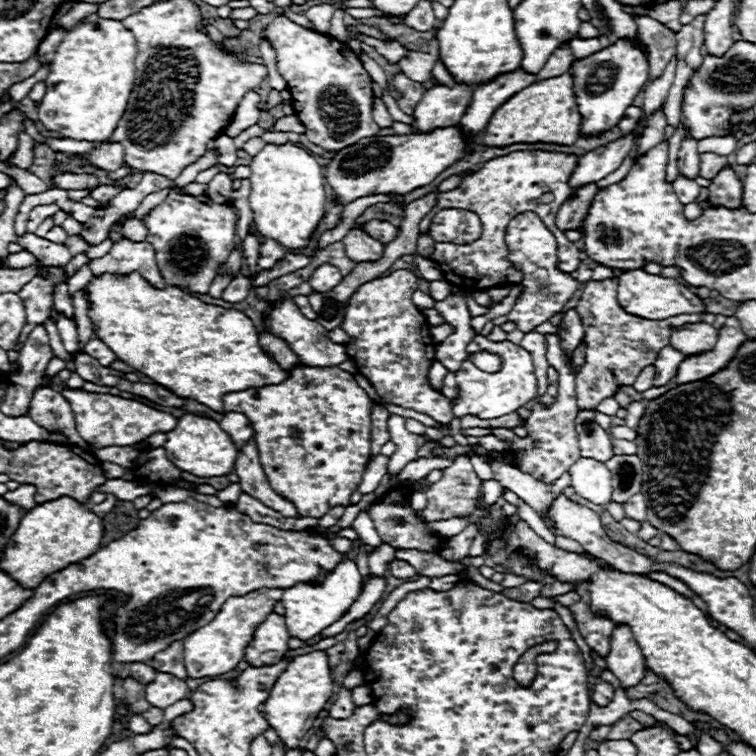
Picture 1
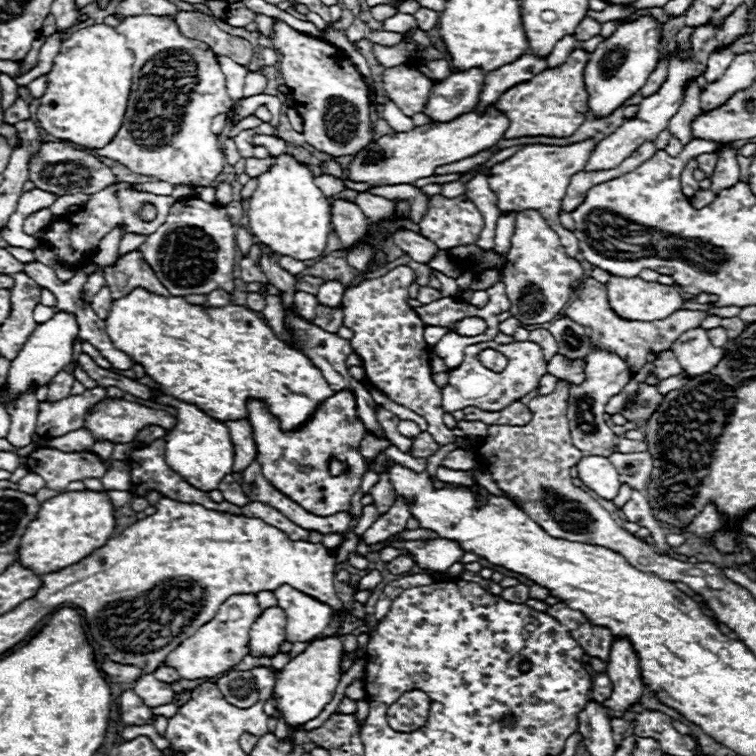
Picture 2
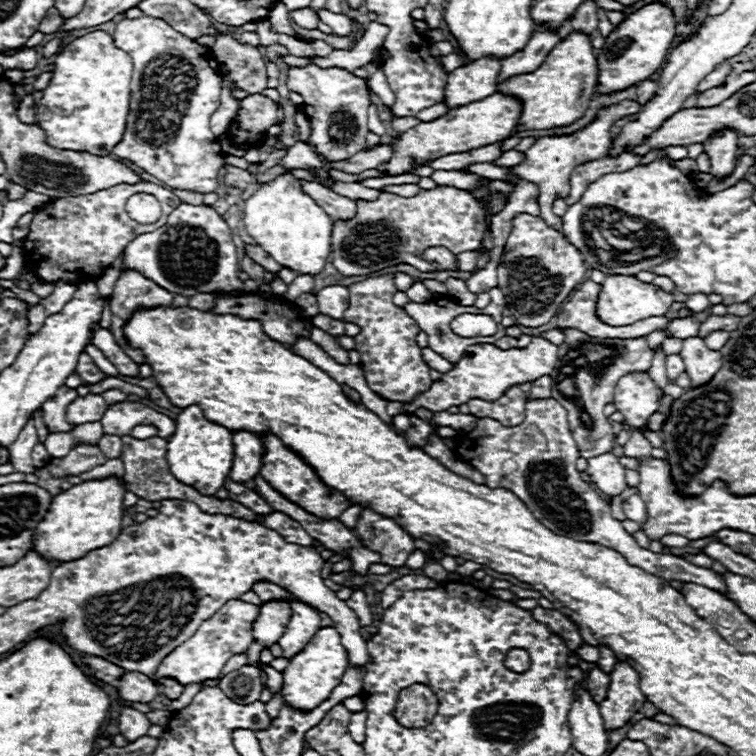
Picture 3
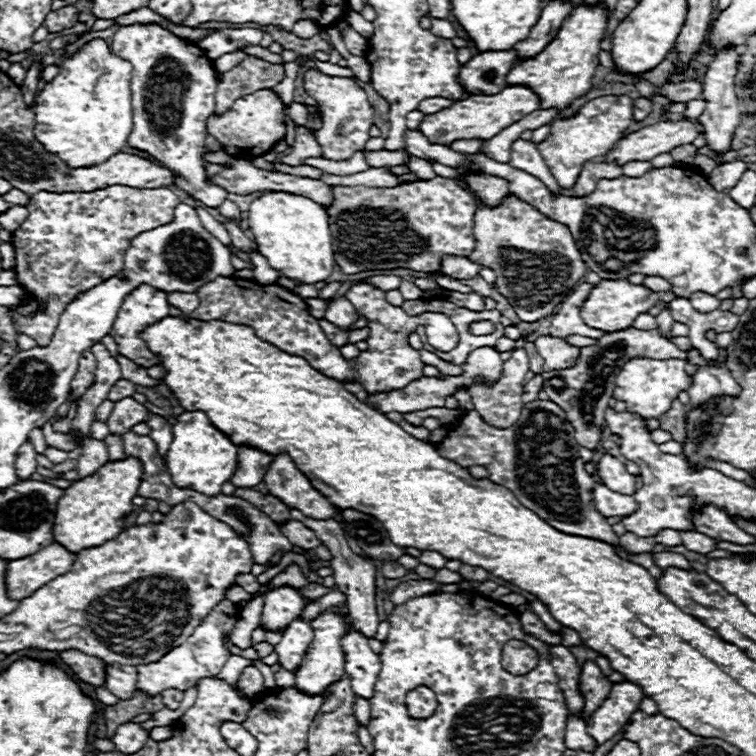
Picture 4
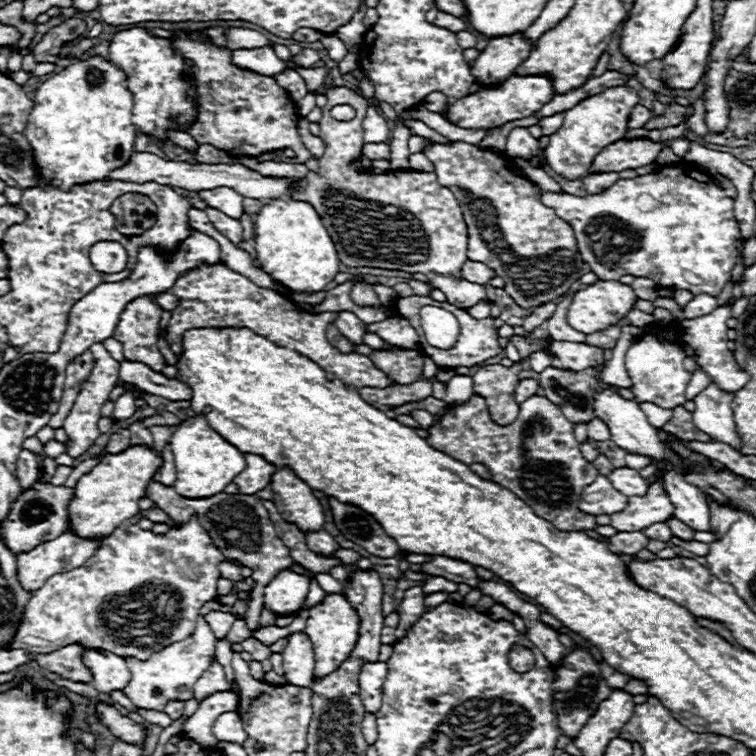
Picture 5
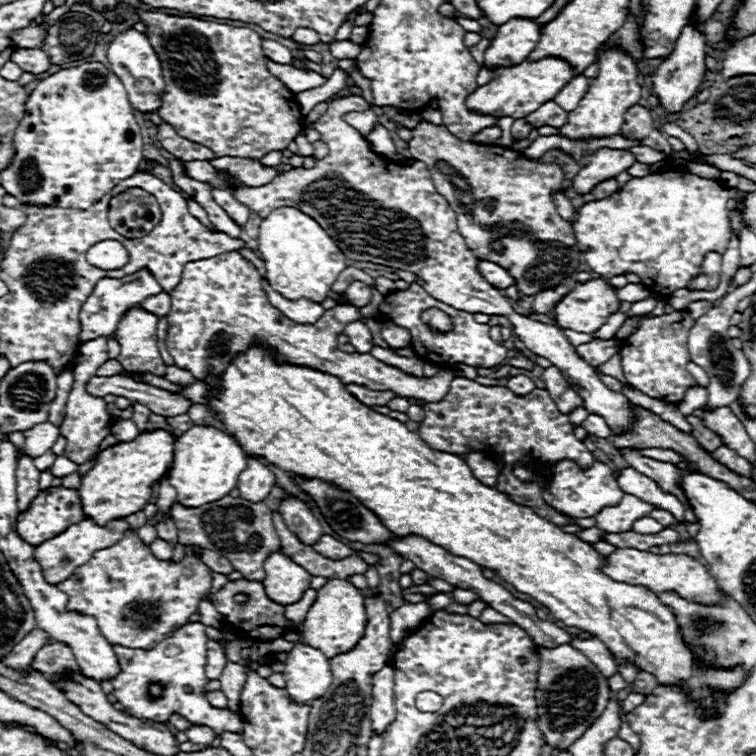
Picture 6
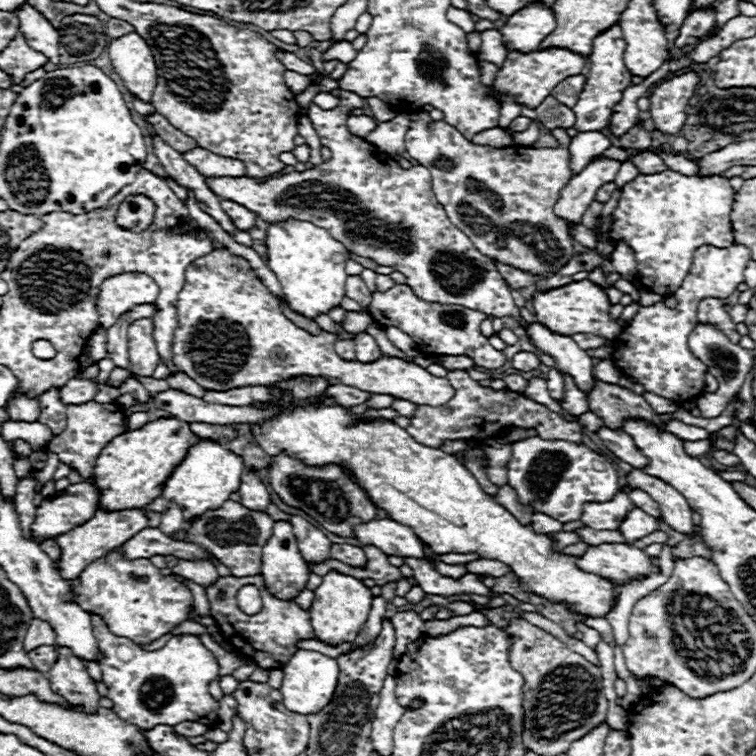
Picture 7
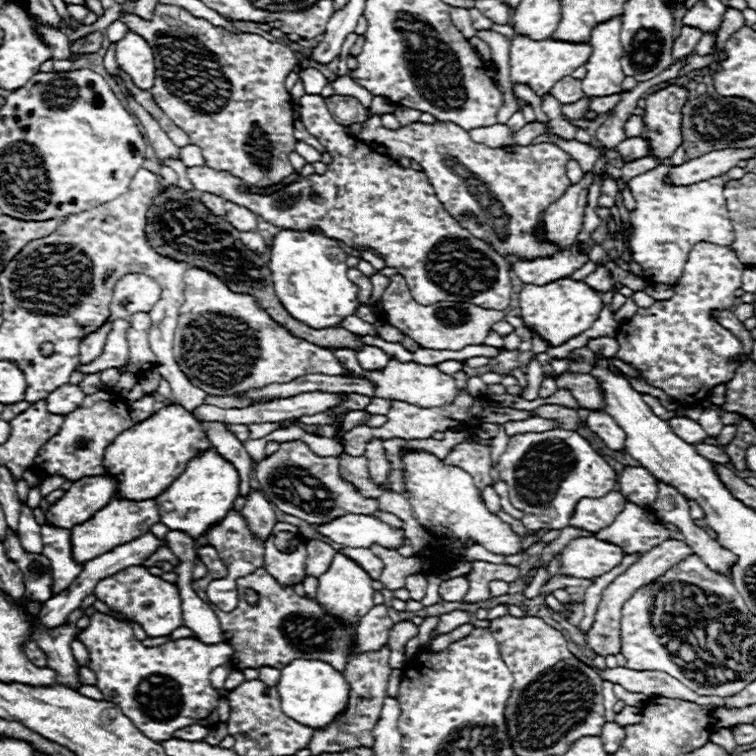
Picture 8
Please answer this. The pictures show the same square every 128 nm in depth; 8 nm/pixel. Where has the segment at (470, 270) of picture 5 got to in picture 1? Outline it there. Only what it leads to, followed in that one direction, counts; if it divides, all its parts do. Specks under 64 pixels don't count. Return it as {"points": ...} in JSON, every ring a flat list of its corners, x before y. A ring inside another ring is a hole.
{"points":[[370,220,370,222,364,222,364,224,358,224,358,228,364,230,366,234,370,234,372,238,376,238,382,244,392,242,398,234,398,228,392,226,388,220]]}

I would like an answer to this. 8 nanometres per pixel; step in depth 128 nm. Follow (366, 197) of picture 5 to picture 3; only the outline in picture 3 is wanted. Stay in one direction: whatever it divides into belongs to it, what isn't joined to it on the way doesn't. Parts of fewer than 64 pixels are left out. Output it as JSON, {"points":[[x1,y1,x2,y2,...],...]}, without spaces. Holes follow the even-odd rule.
{"points":[[308,64,288,70,288,88,304,98,304,114,310,120,310,142,328,160,344,160,366,148,370,96,362,78,344,68,320,68],[438,186,420,190,412,198,382,192,376,202,358,202,358,214,350,222,334,222,332,264,344,276,364,276,406,262,420,272,434,270,420,258,426,246,446,246,452,254,478,250,486,222,478,200,458,188]]}

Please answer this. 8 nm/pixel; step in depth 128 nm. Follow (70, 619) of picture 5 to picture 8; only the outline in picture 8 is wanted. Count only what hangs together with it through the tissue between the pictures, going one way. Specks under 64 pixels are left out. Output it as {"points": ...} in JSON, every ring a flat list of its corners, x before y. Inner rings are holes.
{"points":[[130,566,120,570,114,576,108,576,98,582,94,588,94,596,104,602,110,610,124,614,128,620,138,622,148,638,168,636,172,630,182,626,182,610,180,610,180,594,176,584,170,584,148,572,146,566]]}

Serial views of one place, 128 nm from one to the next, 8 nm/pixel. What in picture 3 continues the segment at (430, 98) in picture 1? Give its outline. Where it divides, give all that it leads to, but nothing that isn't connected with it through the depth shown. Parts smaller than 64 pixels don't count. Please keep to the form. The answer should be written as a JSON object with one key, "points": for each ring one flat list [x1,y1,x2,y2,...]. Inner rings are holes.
{"points":[[480,58,466,66,460,66,448,74,446,92,444,92,444,104,454,110,458,106,482,100,486,96,492,96,498,88,496,78,500,70,498,58]]}

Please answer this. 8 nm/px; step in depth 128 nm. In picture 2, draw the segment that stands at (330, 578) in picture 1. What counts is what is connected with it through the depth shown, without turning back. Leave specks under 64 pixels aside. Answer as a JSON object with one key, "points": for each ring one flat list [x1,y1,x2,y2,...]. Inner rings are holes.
{"points":[[280,586,274,590,278,606,286,612,286,640,288,642,306,642,318,636,330,622,334,610,328,604,314,600,312,596,294,590,290,586]]}

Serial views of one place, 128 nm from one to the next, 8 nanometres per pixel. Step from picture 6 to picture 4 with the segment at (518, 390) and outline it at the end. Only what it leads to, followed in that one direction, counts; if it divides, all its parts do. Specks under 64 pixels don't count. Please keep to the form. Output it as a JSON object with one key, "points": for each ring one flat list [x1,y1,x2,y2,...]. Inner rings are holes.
{"points":[[536,374,530,382,526,382,524,384,524,394,522,394,524,404,530,402,530,400,536,400,538,398,538,392,542,390,542,386,544,386,544,378,540,374]]}

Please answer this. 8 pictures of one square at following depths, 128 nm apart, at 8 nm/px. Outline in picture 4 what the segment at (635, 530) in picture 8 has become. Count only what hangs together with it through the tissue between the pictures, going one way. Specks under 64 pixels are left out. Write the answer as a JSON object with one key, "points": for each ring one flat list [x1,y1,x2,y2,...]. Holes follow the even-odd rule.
{"points":[[662,530,662,534,656,534,654,538,658,544,664,544,664,546,680,546,682,544,680,534,676,530]]}

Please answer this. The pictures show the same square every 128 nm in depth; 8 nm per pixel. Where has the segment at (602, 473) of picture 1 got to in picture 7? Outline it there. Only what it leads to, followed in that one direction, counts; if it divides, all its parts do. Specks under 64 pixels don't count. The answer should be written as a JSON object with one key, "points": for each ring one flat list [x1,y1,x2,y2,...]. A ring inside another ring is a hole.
{"points":[[634,468,626,474,626,486,648,492,658,502,662,510,662,520,676,532,682,532,682,534,696,532,696,526,692,524,692,510,686,498,680,492,676,492,672,486,662,482,660,478,648,476,646,472]]}

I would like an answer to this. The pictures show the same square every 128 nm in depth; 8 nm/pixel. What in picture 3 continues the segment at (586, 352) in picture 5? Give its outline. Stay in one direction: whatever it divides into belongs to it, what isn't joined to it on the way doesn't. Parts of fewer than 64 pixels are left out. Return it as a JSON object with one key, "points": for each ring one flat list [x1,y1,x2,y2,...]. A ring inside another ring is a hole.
{"points":[[534,336,526,348,510,348,510,350,500,350,494,344,474,344,466,348,464,358,458,364,454,364,450,372,442,374,442,378,436,380,434,386,426,394,420,394,418,400,414,400,412,404,404,404,404,406,410,412,414,412,418,406,444,412,450,406,466,404,472,398,494,402,512,386,534,382,540,376,548,376,554,370,556,360,558,360,558,346,538,336]]}

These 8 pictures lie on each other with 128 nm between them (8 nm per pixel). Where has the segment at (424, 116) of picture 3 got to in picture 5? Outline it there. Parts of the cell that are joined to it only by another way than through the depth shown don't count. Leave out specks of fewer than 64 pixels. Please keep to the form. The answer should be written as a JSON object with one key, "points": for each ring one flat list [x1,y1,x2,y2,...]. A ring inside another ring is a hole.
{"points":[[432,92,422,100,422,106,430,112,442,112,446,106,446,96,442,92]]}

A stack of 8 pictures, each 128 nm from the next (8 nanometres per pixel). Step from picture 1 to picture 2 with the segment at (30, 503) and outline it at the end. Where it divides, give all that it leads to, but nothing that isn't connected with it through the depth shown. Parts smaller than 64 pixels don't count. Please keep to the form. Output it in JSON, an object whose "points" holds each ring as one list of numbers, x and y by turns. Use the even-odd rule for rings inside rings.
{"points":[[29,472,18,482,18,490,22,491,22,487,26,487,28,491,35,495,38,490,45,487,45,482,42,477]]}

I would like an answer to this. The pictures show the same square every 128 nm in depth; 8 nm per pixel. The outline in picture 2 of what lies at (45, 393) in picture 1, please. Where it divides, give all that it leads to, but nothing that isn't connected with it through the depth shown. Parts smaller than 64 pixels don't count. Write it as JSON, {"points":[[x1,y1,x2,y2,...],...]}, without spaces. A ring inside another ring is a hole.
{"points":[[96,386,88,388,80,396,68,396,58,402,40,402,38,404,38,418,36,418,36,432,46,438,58,438,72,430,84,426,84,416,88,414,90,406,98,404,106,398,106,388]]}

